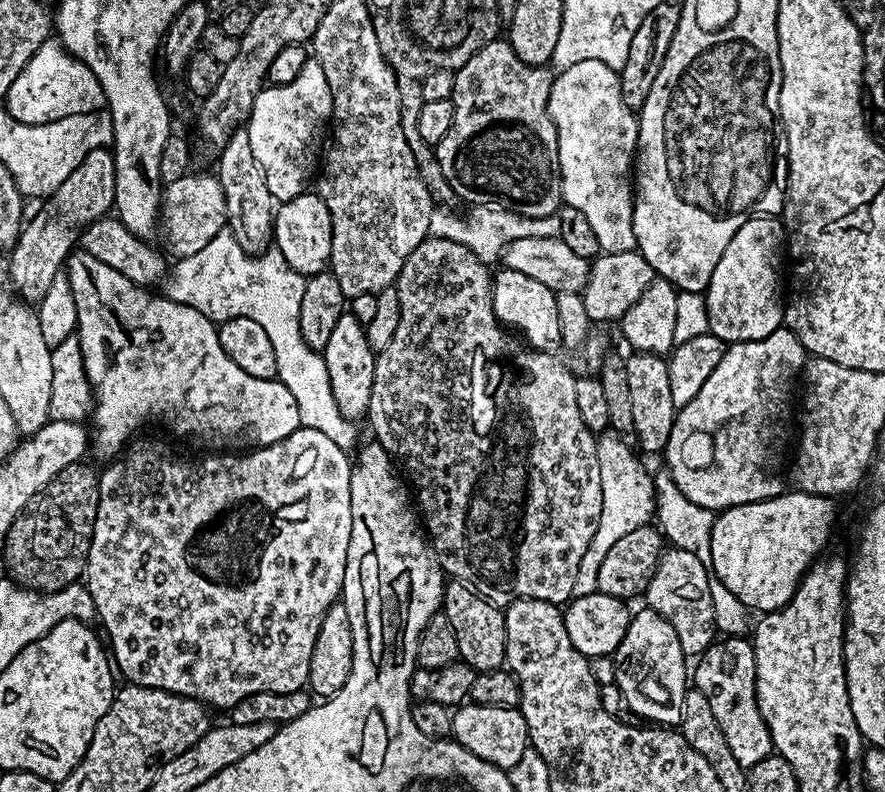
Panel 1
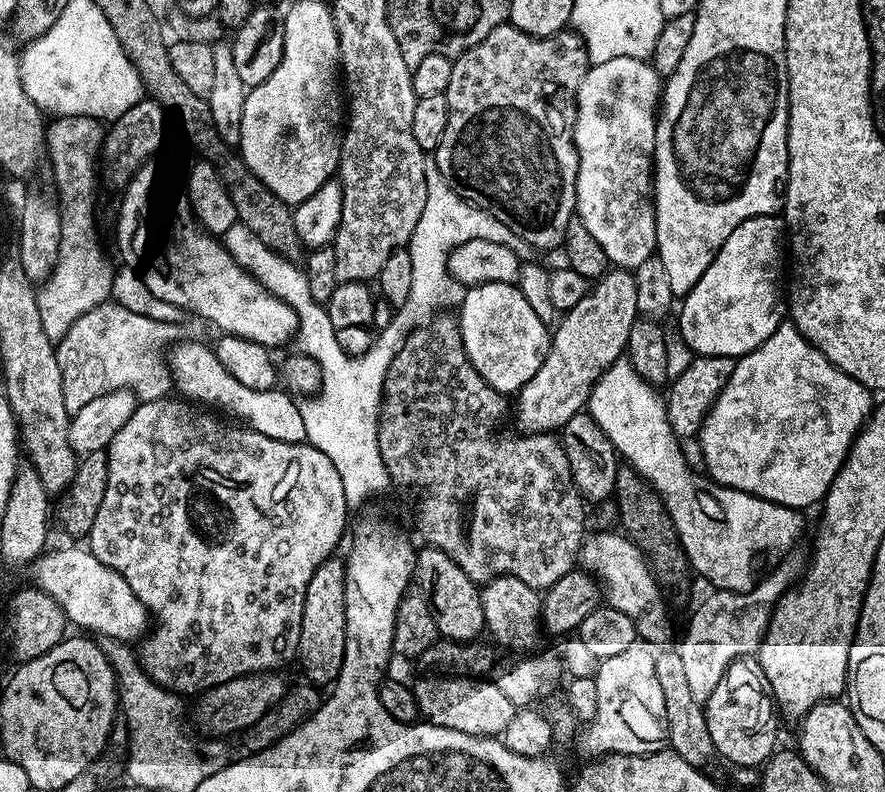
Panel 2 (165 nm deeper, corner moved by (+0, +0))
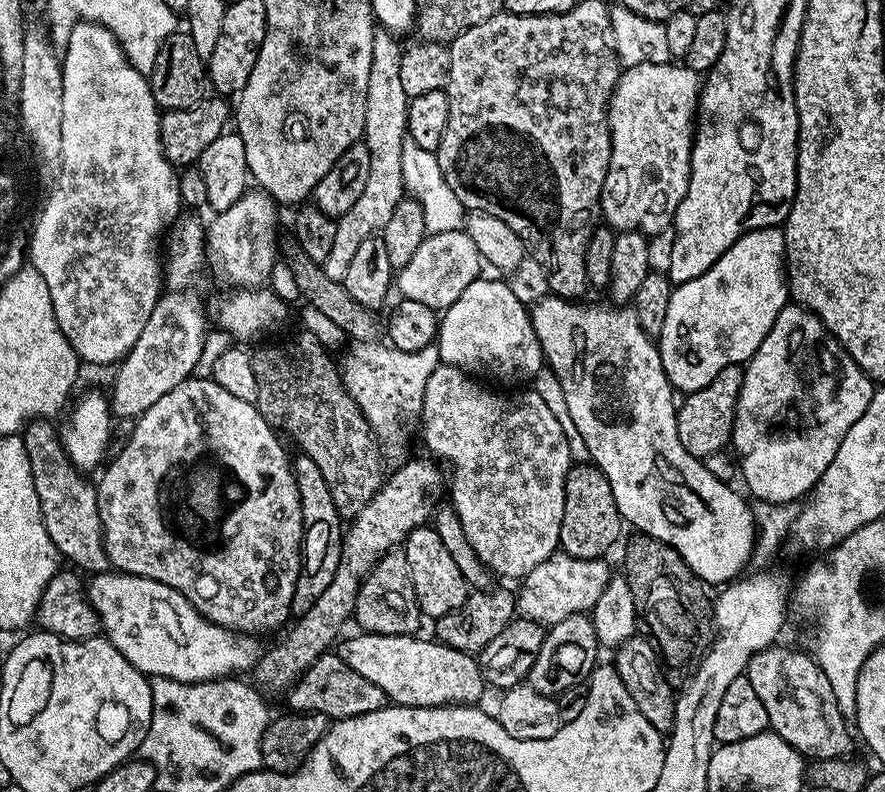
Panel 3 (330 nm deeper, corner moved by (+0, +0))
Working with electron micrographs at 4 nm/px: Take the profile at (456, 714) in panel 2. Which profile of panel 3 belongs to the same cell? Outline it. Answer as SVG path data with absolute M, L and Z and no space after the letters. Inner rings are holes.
M357 631L357 636L349 640L341 639L338 655L350 670L362 674L362 678L374 682L382 694L388 696L393 705L401 708L443 708L449 704L475 705L476 700L486 689L486 681L480 672L480 661L473 653L454 650L435 638L423 640L423 635L399 636L398 634L378 634L377 632Z

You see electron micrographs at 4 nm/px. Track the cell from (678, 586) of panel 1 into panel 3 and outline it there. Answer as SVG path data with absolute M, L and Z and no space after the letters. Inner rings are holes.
M561 550L553 552L546 562L534 566L534 570L519 581L516 598L519 615L525 620L551 626L575 612L591 613L598 598L602 598L602 590L606 590L608 585L610 569L607 562L604 558L583 560L571 557Z

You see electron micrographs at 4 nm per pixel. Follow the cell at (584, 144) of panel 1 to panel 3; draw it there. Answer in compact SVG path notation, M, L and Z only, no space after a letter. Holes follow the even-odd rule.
M676 62L634 64L621 71L620 81L608 99L608 129L612 149L606 182L602 182L600 195L600 215L607 227L616 232L642 232L649 238L673 227L676 211L688 189L701 83L701 73Z

